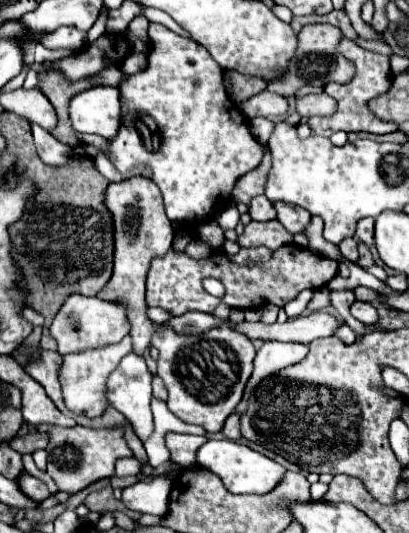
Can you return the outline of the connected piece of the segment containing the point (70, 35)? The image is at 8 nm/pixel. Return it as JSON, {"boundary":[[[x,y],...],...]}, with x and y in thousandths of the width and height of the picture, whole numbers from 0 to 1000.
{"boundary":[[[154,49],[125,60],[120,68],[110,68],[100,83],[115,90],[188,90],[193,94],[208,83],[208,75],[213,75],[213,60],[198,60],[174,49]]]}

